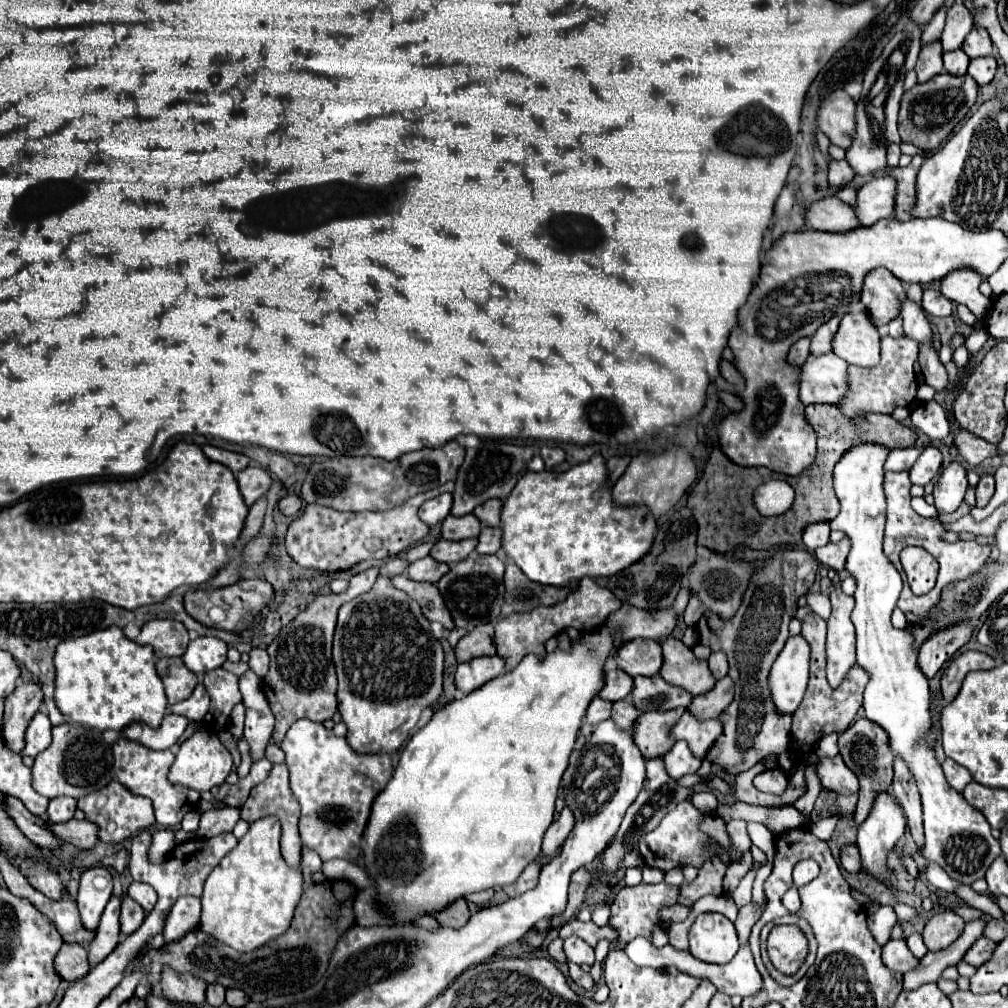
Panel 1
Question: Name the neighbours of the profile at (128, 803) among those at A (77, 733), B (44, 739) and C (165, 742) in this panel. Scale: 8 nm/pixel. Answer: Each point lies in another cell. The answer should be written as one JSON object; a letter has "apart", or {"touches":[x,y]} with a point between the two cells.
{"A":{"touches":[96,790]},"B":"apart","C":"apart"}

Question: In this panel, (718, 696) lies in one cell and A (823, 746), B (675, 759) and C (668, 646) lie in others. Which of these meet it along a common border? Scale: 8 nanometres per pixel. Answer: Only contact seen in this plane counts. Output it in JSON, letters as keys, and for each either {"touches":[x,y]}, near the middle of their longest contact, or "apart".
{"A":"apart","B":"apart","C":{"touches":[705,692]}}

